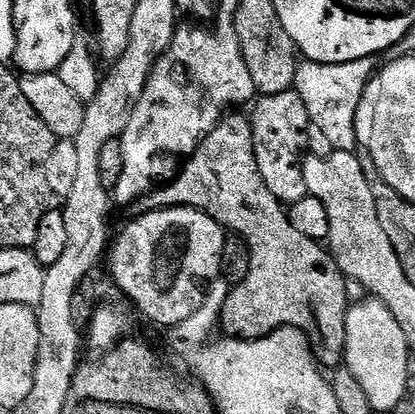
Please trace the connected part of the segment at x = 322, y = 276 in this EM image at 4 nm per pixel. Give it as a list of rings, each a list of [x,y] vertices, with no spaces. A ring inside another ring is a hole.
[[[240,114],[225,115],[212,133],[197,146],[196,151],[187,157],[185,164],[188,165],[181,170],[180,177],[178,172],[171,182],[157,187],[131,204],[131,215],[145,216],[147,212],[159,212],[166,208],[196,208],[214,218],[214,222],[218,222],[231,235],[233,232],[241,236],[248,247],[248,273],[241,278],[237,288],[235,285],[229,291],[218,314],[219,331],[224,331],[221,333],[229,340],[260,340],[275,328],[297,328],[306,334],[317,365],[324,370],[335,370],[344,363],[346,314],[350,307],[345,275],[336,265],[331,251],[321,241],[306,238],[306,234],[298,234],[298,230],[294,230],[285,205],[276,200],[258,172],[251,119],[247,115],[236,115]]]

